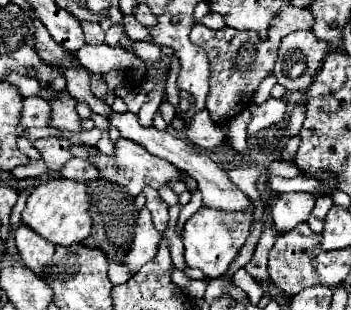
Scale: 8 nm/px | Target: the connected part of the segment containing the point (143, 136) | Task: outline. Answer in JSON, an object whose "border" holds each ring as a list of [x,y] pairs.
{"border":[[[112,112],[110,118],[108,118],[108,122],[110,122],[110,126],[114,126],[114,128],[120,130],[122,138],[128,138],[128,140],[144,146],[146,150],[150,150],[150,154],[154,154],[158,158],[170,160],[170,164],[174,164],[176,168],[180,168],[182,172],[186,172],[188,176],[192,176],[198,182],[198,190],[202,192],[202,198],[204,198],[206,206],[214,206],[214,208],[220,208],[220,210],[246,210],[250,206],[248,196],[230,180],[230,176],[208,154],[200,152],[196,146],[188,144],[186,140],[176,138],[170,132],[160,132],[154,126],[144,128],[144,126],[140,126],[136,114],[130,114],[130,112],[126,112],[126,114]]]}

